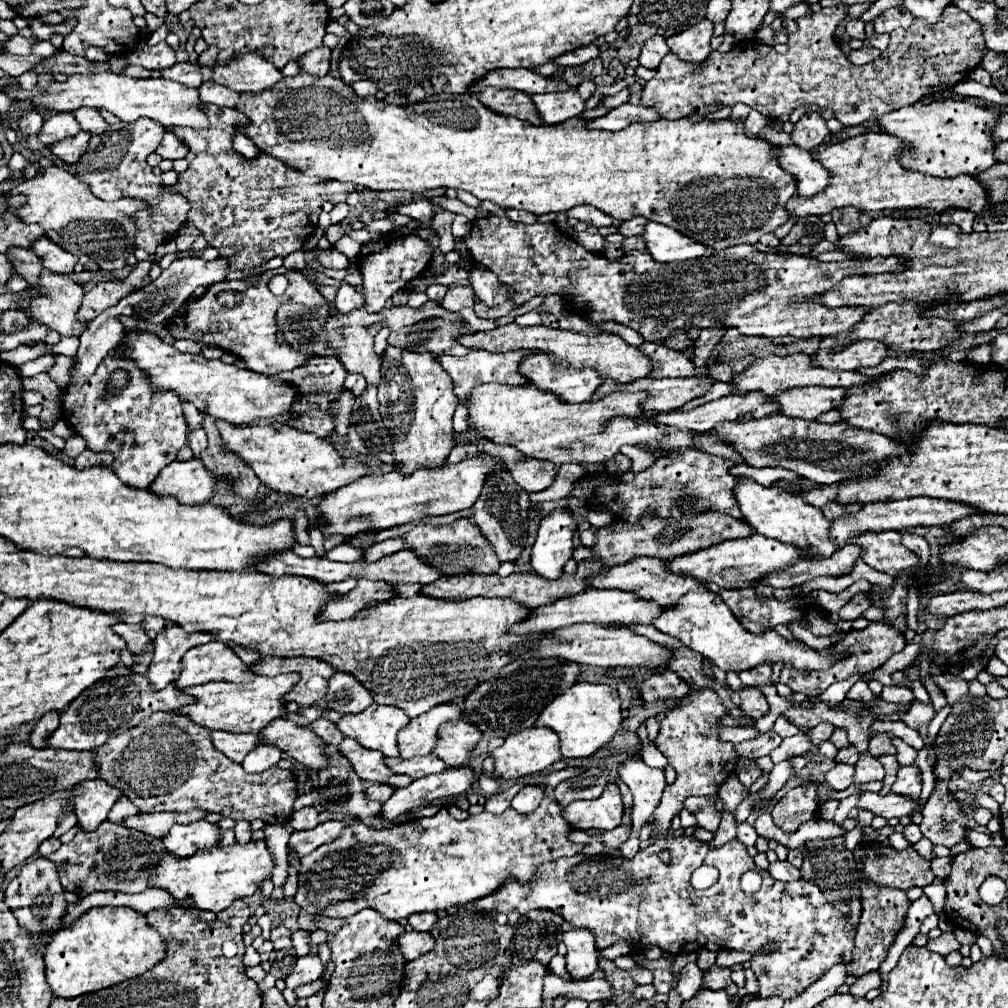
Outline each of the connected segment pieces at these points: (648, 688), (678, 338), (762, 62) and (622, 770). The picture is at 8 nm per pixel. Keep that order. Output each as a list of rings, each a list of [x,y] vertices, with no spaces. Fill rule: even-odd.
[[[669,668],[651,676],[641,684],[641,698],[645,702],[655,702],[661,698],[683,698],[689,692],[689,686],[677,678]]]
[[[677,332],[677,334],[673,334],[673,336],[669,336],[669,338],[665,340],[665,346],[675,348],[675,350],[685,350],[687,344],[689,344],[689,338],[687,338],[685,332]]]
[[[949,4],[939,18],[937,24],[925,24],[925,20],[913,20],[909,28],[897,28],[891,32],[891,42],[887,50],[875,60],[865,66],[853,66],[841,48],[837,46],[833,38],[833,30],[841,20],[847,16],[847,6],[831,6],[823,8],[821,12],[813,12],[809,16],[797,18],[797,32],[789,36],[789,50],[785,54],[777,54],[771,46],[759,43],[756,40],[743,40],[739,42],[731,52],[711,52],[711,56],[703,64],[683,62],[673,52],[669,52],[661,66],[657,68],[657,76],[647,82],[643,88],[643,106],[655,106],[663,118],[679,120],[689,114],[701,112],[713,112],[723,106],[735,106],[735,104],[747,104],[749,108],[761,112],[767,118],[779,118],[783,114],[791,114],[799,106],[805,104],[817,104],[823,110],[833,110],[835,118],[843,126],[857,126],[865,120],[875,120],[877,116],[891,112],[895,108],[915,104],[923,96],[945,92],[953,88],[957,82],[969,78],[973,68],[977,68],[979,60],[985,56],[987,46],[983,42],[983,32],[977,20],[973,20],[967,12],[959,10],[957,6]]]
[[[631,756],[625,762],[619,764],[617,768],[619,778],[629,786],[633,794],[633,834],[629,836],[629,842],[625,842],[625,848],[621,846],[619,852],[623,858],[633,858],[639,848],[637,848],[637,836],[647,822],[647,818],[653,814],[653,810],[661,802],[663,788],[667,786],[663,770],[647,766],[641,756]]]

